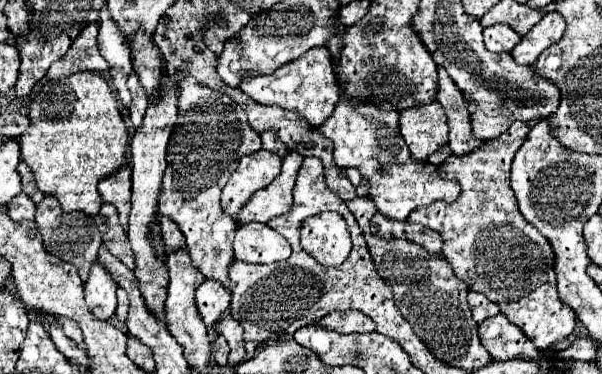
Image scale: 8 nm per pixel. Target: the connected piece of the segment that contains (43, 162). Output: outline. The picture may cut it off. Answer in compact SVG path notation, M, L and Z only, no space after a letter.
M81 71L69 77L49 79L31 103L29 121L31 121L29 131L21 135L19 145L21 145L21 159L31 167L37 187L45 195L57 197L65 213L83 211L87 215L97 215L103 205L97 191L97 183L125 165L125 151L127 151L127 127L121 119L117 99L107 81L93 71Z

